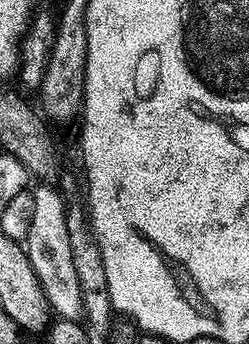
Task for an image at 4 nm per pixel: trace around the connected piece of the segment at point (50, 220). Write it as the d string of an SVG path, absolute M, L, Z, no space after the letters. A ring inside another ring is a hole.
M37 187L32 192L34 198L34 218L30 222L30 234L26 241L26 251L38 282L48 295L49 309L61 320L79 321L84 315L82 286L78 284L78 273L74 270L74 254L70 250L70 234L66 230L66 200L55 187Z

